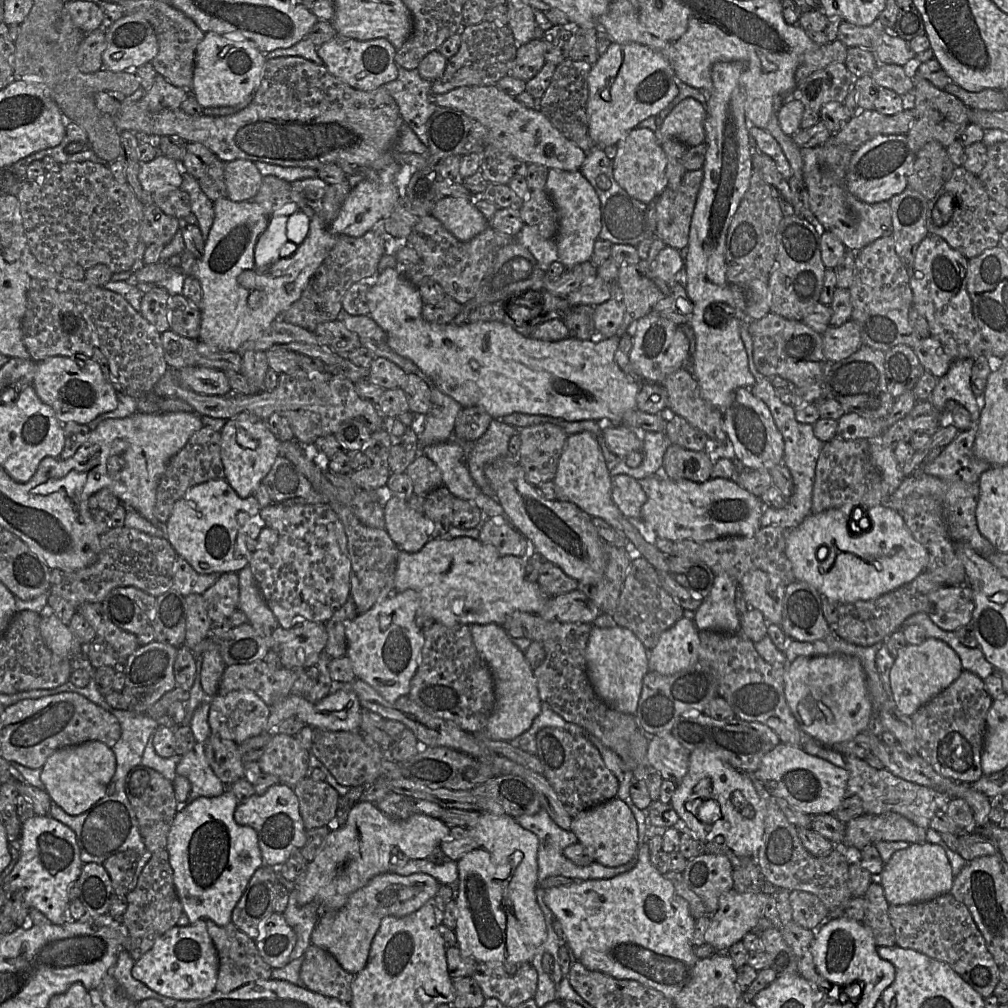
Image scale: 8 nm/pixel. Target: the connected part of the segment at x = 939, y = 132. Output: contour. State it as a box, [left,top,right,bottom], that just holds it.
[906,77,971,153]

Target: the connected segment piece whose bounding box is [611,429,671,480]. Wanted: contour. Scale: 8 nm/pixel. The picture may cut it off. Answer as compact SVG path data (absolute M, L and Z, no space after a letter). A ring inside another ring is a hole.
M642 429L634 430L642 441L642 453L644 459L642 463L636 467L629 467L626 462L621 461L612 471L611 476L615 477L625 474L641 480L643 478L659 474L663 468L663 458L671 445L665 432L648 432Z

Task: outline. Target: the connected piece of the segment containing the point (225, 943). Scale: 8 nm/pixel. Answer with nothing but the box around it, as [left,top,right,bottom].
[206,919,273,993]

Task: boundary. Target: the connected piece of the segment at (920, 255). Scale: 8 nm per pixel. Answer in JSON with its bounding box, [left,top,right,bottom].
[909,234,985,359]

